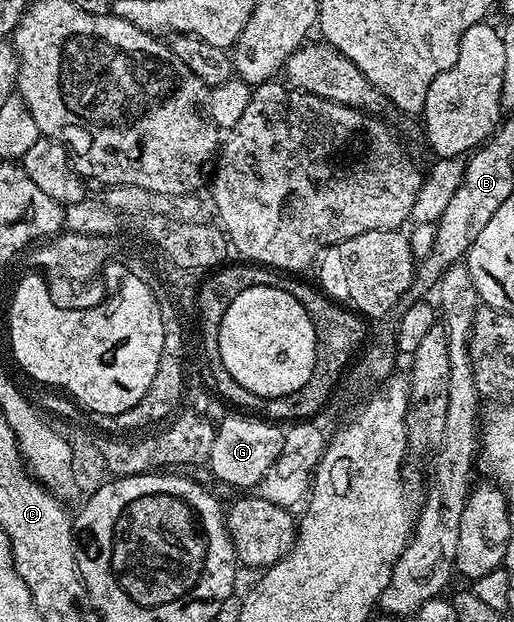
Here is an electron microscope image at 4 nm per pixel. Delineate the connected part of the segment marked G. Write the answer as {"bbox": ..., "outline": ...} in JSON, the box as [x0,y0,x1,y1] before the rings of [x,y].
{"bbox":[208,412,283,487],"outline":[[[234,412],[217,423],[212,440],[212,456],[208,469],[215,479],[227,482],[230,486],[257,487],[258,481],[272,468],[276,456],[280,456],[283,427],[270,420],[258,416],[247,416],[242,412]]]}

